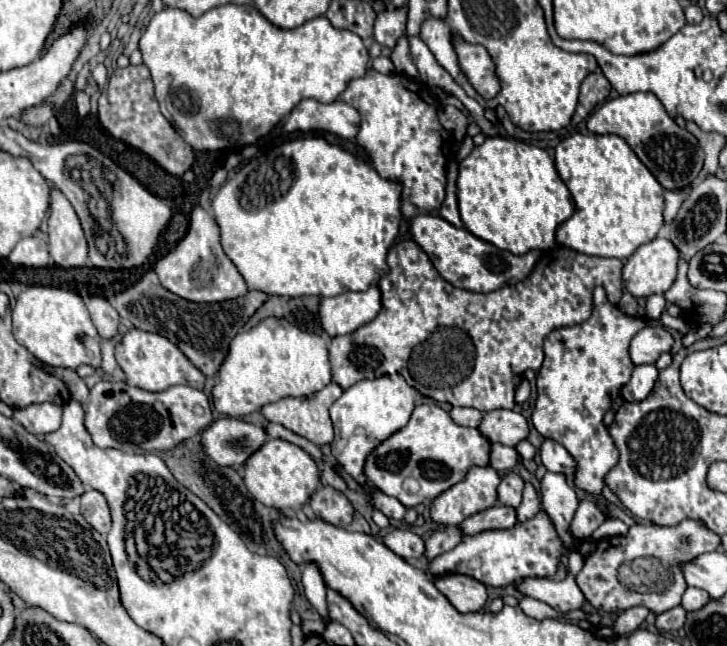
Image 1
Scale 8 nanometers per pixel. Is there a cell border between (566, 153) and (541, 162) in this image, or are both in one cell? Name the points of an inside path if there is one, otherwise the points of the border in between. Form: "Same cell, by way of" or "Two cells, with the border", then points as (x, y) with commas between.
Two cells, with the border (551, 152), (554, 166), (562, 182), (568, 187), (575, 206), (572, 216), (568, 220), (564, 220), (556, 228), (556, 241)

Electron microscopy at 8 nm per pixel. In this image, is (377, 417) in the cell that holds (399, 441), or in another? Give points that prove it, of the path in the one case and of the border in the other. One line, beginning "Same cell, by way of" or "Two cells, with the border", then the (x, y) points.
Two cells, with the border (372, 489), (369, 480), (364, 474), (365, 457), (368, 457), (368, 454), (381, 441), (386, 440), (390, 434), (401, 430), (408, 424), (415, 406)

